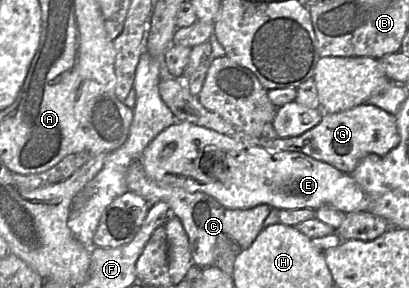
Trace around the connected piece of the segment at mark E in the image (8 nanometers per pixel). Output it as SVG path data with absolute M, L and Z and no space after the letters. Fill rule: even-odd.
M188 121L178 122L160 132L144 149L138 161L151 179L189 192L206 193L227 209L249 209L260 204L284 210L305 208L316 210L329 206L347 214L366 211L368 208L367 196L354 178L326 162L300 152L270 152L262 147L246 145L229 136ZM205 154L213 154L222 161L225 164L225 171L217 176L203 171L200 168L200 160Z

